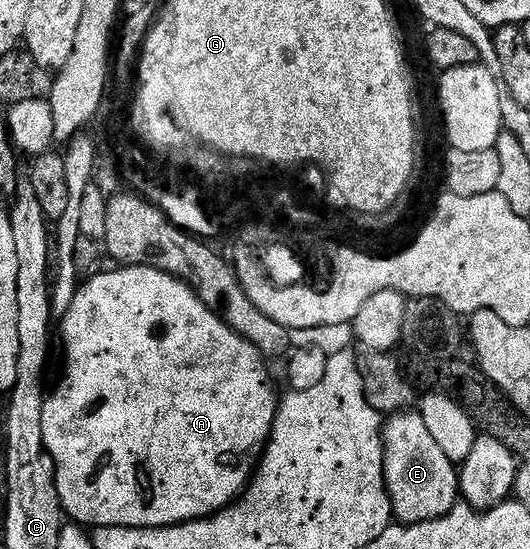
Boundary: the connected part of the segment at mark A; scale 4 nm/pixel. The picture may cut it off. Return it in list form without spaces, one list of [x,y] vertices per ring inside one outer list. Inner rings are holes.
[[[120,266],[119,271],[100,270],[98,275],[86,280],[76,290],[73,301],[69,305],[69,309],[62,315],[61,323],[63,323],[63,355],[67,358],[67,364],[63,367],[63,380],[55,387],[55,392],[48,394],[43,400],[43,412],[41,413],[41,433],[45,437],[45,449],[53,457],[53,465],[55,466],[55,484],[57,485],[57,493],[59,500],[63,506],[66,518],[74,521],[76,524],[82,525],[87,529],[96,527],[176,527],[179,523],[191,523],[194,519],[205,519],[216,515],[218,511],[225,507],[230,507],[236,499],[242,495],[243,490],[247,488],[251,482],[252,474],[263,457],[263,448],[267,445],[267,439],[271,435],[273,429],[273,421],[275,420],[275,408],[277,406],[277,394],[275,395],[275,387],[271,384],[271,375],[267,372],[264,356],[260,355],[258,349],[254,347],[248,339],[243,339],[236,331],[231,328],[224,319],[220,319],[218,315],[214,315],[208,307],[196,297],[194,291],[187,286],[186,283],[179,279],[174,279],[169,273],[158,271],[152,267],[128,267]]]

